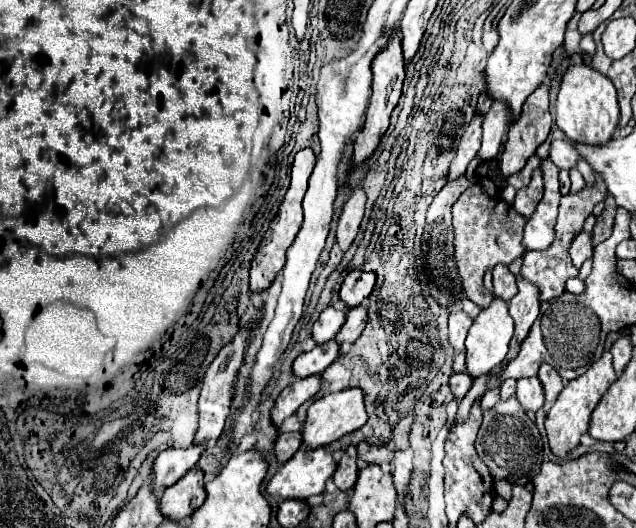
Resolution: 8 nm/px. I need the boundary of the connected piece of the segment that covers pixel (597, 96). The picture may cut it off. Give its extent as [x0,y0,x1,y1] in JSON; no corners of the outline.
[554,63,620,145]

